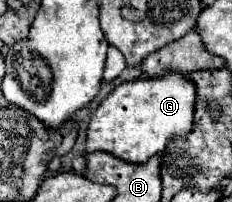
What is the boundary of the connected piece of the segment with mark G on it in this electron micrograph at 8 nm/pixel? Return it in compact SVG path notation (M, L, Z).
M166 71L160 77L140 77L140 79L124 81L94 111L88 125L86 149L88 153L106 151L130 163L144 163L152 155L162 153L174 137L184 137L190 133L194 121L194 105L196 105L196 87L192 79L180 71Z

